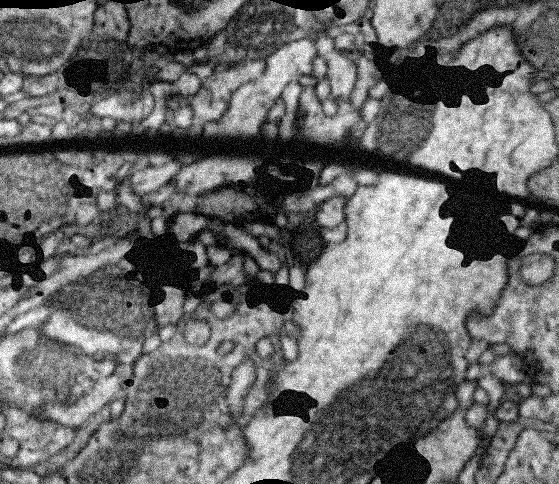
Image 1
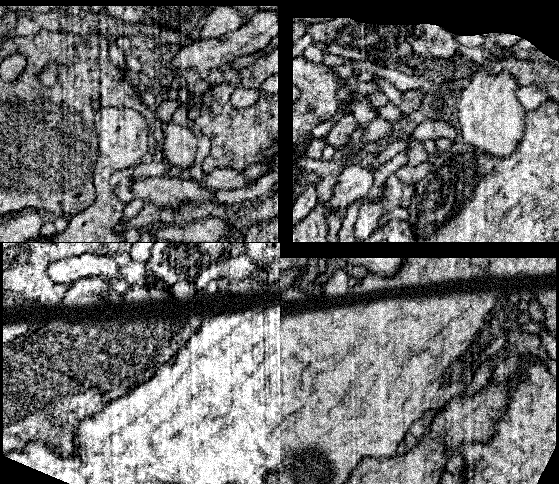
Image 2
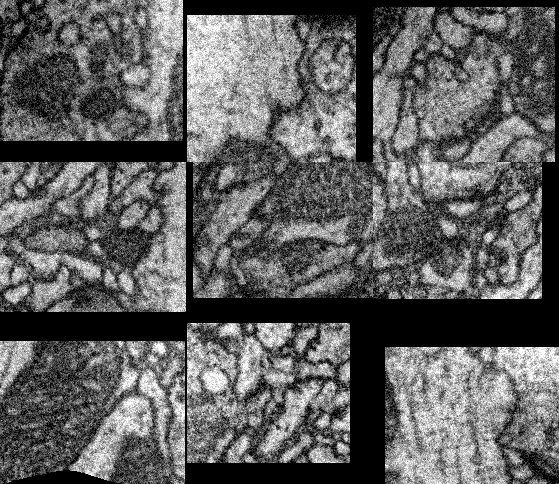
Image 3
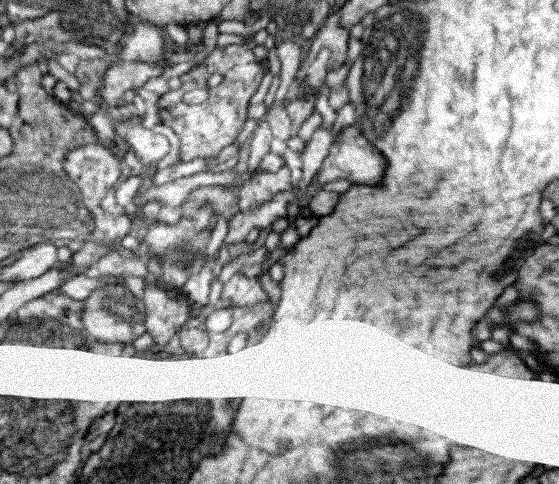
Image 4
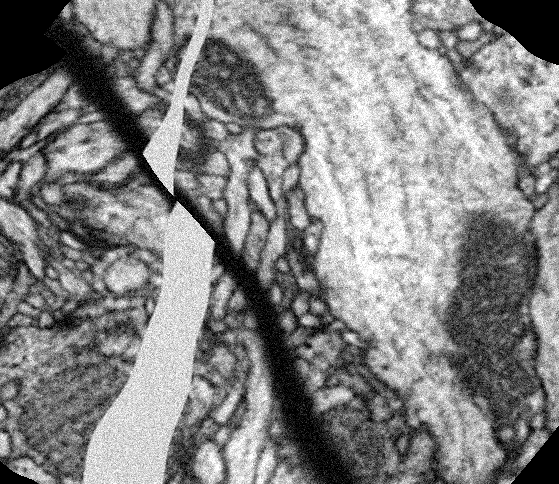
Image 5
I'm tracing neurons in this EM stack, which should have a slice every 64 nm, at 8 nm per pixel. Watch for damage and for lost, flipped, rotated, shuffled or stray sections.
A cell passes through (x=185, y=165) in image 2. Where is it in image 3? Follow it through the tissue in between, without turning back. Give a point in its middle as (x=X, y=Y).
(x=276, y=327)

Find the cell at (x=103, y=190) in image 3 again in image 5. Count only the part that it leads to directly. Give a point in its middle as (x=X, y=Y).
(x=259, y=189)

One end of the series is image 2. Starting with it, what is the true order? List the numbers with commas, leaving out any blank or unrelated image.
2, 4, 5, 1, 3

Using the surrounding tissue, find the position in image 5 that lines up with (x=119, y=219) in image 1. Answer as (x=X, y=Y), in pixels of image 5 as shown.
(x=229, y=359)

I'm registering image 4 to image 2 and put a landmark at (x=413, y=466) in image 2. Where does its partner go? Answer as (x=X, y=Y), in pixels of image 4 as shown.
(x=498, y=364)

